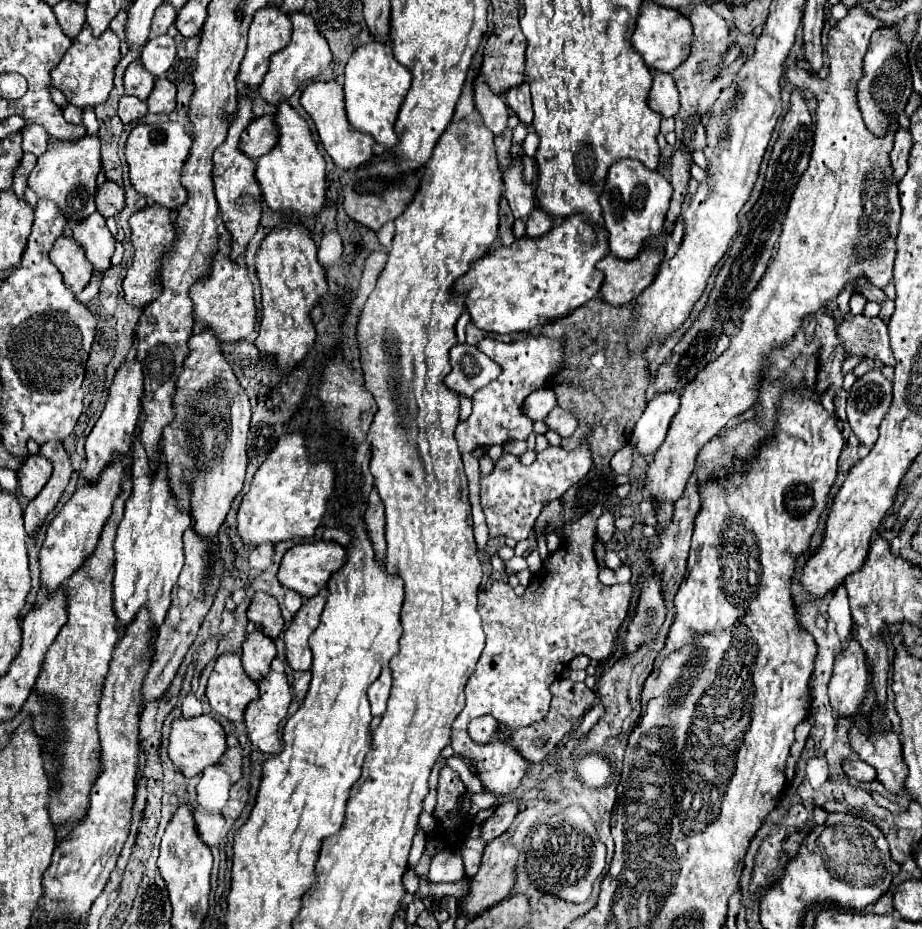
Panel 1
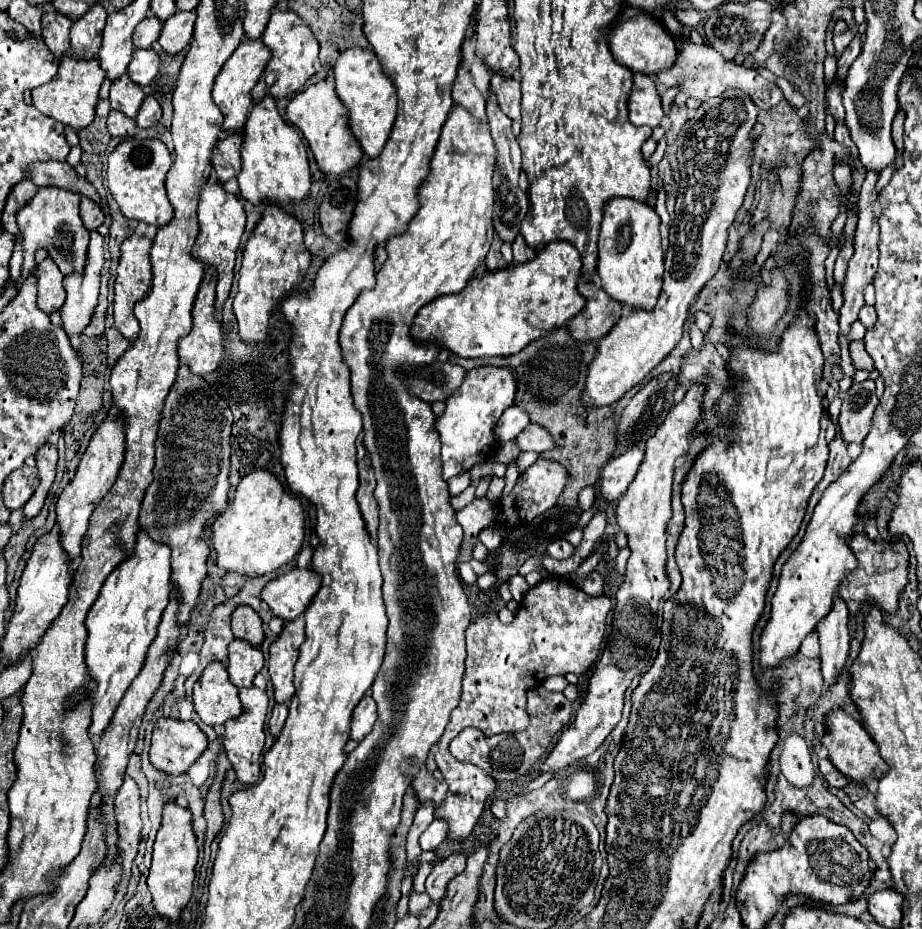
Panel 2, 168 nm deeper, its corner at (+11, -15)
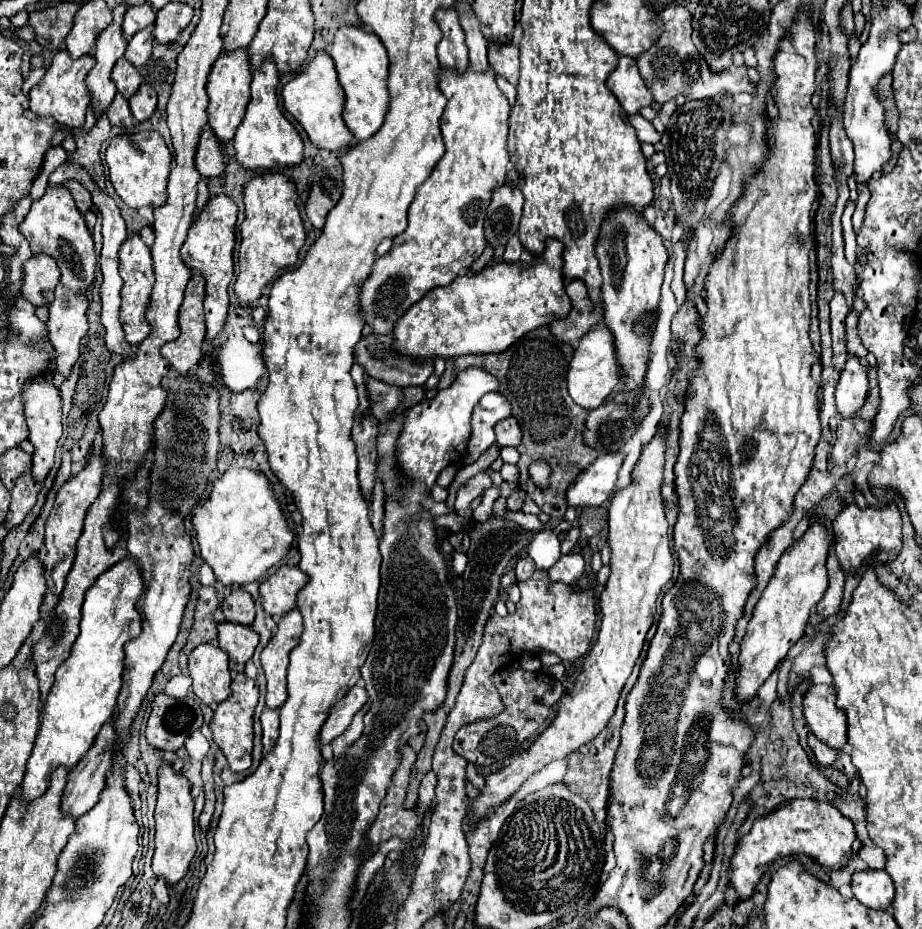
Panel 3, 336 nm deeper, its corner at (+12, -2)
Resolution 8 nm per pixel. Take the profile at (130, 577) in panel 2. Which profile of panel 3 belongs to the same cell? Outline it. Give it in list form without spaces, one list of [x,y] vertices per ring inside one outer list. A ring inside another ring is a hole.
[[[133,558],[117,562],[113,568],[109,568],[107,572],[103,572],[103,574],[95,580],[95,584],[87,590],[87,594],[85,594],[85,602],[83,602],[81,632],[79,632],[79,636],[77,636],[77,640],[75,640],[75,644],[73,644],[73,648],[71,648],[71,652],[69,652],[69,658],[67,658],[67,660],[65,660],[65,662],[57,668],[57,672],[55,672],[55,682],[53,682],[53,686],[51,686],[51,692],[49,692],[49,696],[47,696],[47,700],[45,700],[43,708],[41,708],[39,734],[37,734],[37,738],[35,738],[35,746],[33,746],[31,758],[27,760],[27,766],[25,766],[25,778],[23,778],[23,784],[21,784],[21,798],[23,798],[23,800],[31,802],[31,800],[39,798],[39,796],[47,790],[49,780],[51,780],[51,774],[53,774],[59,766],[65,766],[67,770],[75,768],[75,766],[77,766],[77,762],[79,762],[79,760],[87,754],[87,750],[89,750],[89,748],[91,748],[91,744],[95,742],[95,738],[97,738],[97,734],[99,734],[101,726],[103,726],[103,724],[105,724],[105,722],[113,716],[113,712],[115,712],[115,702],[117,702],[117,694],[119,694],[119,688],[121,688],[121,674],[123,674],[123,668],[125,668],[125,652],[123,652],[123,646],[125,646],[125,642],[127,642],[127,640],[135,638],[135,636],[141,632],[141,616],[139,616],[139,612],[137,612],[137,608],[135,608],[135,602],[137,602],[137,598],[141,596],[141,592],[143,592],[143,578],[139,576],[139,568],[135,566],[135,560],[133,560]]]

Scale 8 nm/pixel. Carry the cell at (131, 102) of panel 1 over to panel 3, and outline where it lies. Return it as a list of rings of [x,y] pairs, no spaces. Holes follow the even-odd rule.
[[[117,94],[115,100],[111,102],[111,106],[107,110],[107,118],[109,118],[109,122],[113,126],[121,126],[125,130],[133,130],[133,114],[129,110],[129,102],[121,94]]]

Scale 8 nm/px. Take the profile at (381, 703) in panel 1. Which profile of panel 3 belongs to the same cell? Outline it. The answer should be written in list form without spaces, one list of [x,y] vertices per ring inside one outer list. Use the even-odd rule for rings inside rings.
[[[355,684],[349,694],[345,698],[341,698],[333,708],[331,714],[327,716],[321,732],[319,732],[319,744],[325,746],[329,744],[333,738],[337,738],[339,734],[343,734],[347,730],[347,726],[351,724],[353,714],[367,702],[367,692],[361,684]]]

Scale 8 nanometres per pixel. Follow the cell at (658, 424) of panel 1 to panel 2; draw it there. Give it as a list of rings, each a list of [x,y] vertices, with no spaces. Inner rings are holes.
[[[630,447],[618,459],[612,459],[600,475],[600,495],[606,501],[616,501],[624,495],[628,485],[634,481],[636,471],[644,459],[642,447]]]

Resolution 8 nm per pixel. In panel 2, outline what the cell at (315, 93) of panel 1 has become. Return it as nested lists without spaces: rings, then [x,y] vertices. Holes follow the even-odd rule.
[[[320,81],[316,85],[310,85],[308,89],[296,93],[294,99],[288,103],[286,115],[288,115],[290,123],[294,123],[306,137],[306,141],[316,157],[316,163],[324,173],[344,175],[360,163],[362,149],[360,149],[358,141],[354,139],[354,135],[350,133],[348,123],[346,123],[346,109],[340,103],[340,99],[336,97],[334,85],[330,85],[328,81]]]

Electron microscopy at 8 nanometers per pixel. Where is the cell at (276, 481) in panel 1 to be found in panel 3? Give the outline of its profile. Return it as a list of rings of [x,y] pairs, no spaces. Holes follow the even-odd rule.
[[[247,468],[227,470],[215,484],[209,498],[195,506],[191,514],[199,554],[213,568],[217,582],[225,586],[245,586],[281,562],[293,544],[279,502],[265,474]]]

